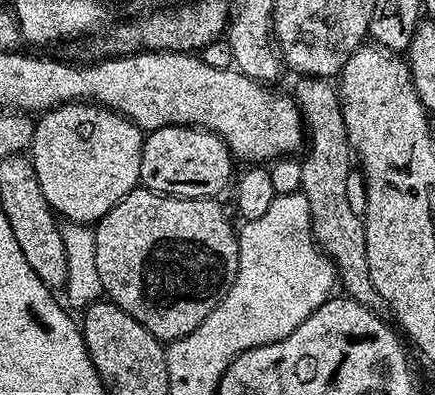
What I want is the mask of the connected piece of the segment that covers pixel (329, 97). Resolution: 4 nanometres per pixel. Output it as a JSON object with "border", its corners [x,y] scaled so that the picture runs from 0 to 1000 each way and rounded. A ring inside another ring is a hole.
{"border":[[[690,192],[674,223],[674,243],[701,319],[701,385],[692,405],[692,486],[710,504],[715,537],[715,592],[724,615],[759,651],[775,684],[775,711],[786,739],[830,767],[841,782],[864,787],[883,780],[867,727],[848,696],[848,656],[839,646],[839,575],[828,542],[802,524],[793,463],[811,435],[811,380],[789,299],[789,261],[779,253],[772,218],[740,195]],[[706,377],[706,390],[703,387]]]}

